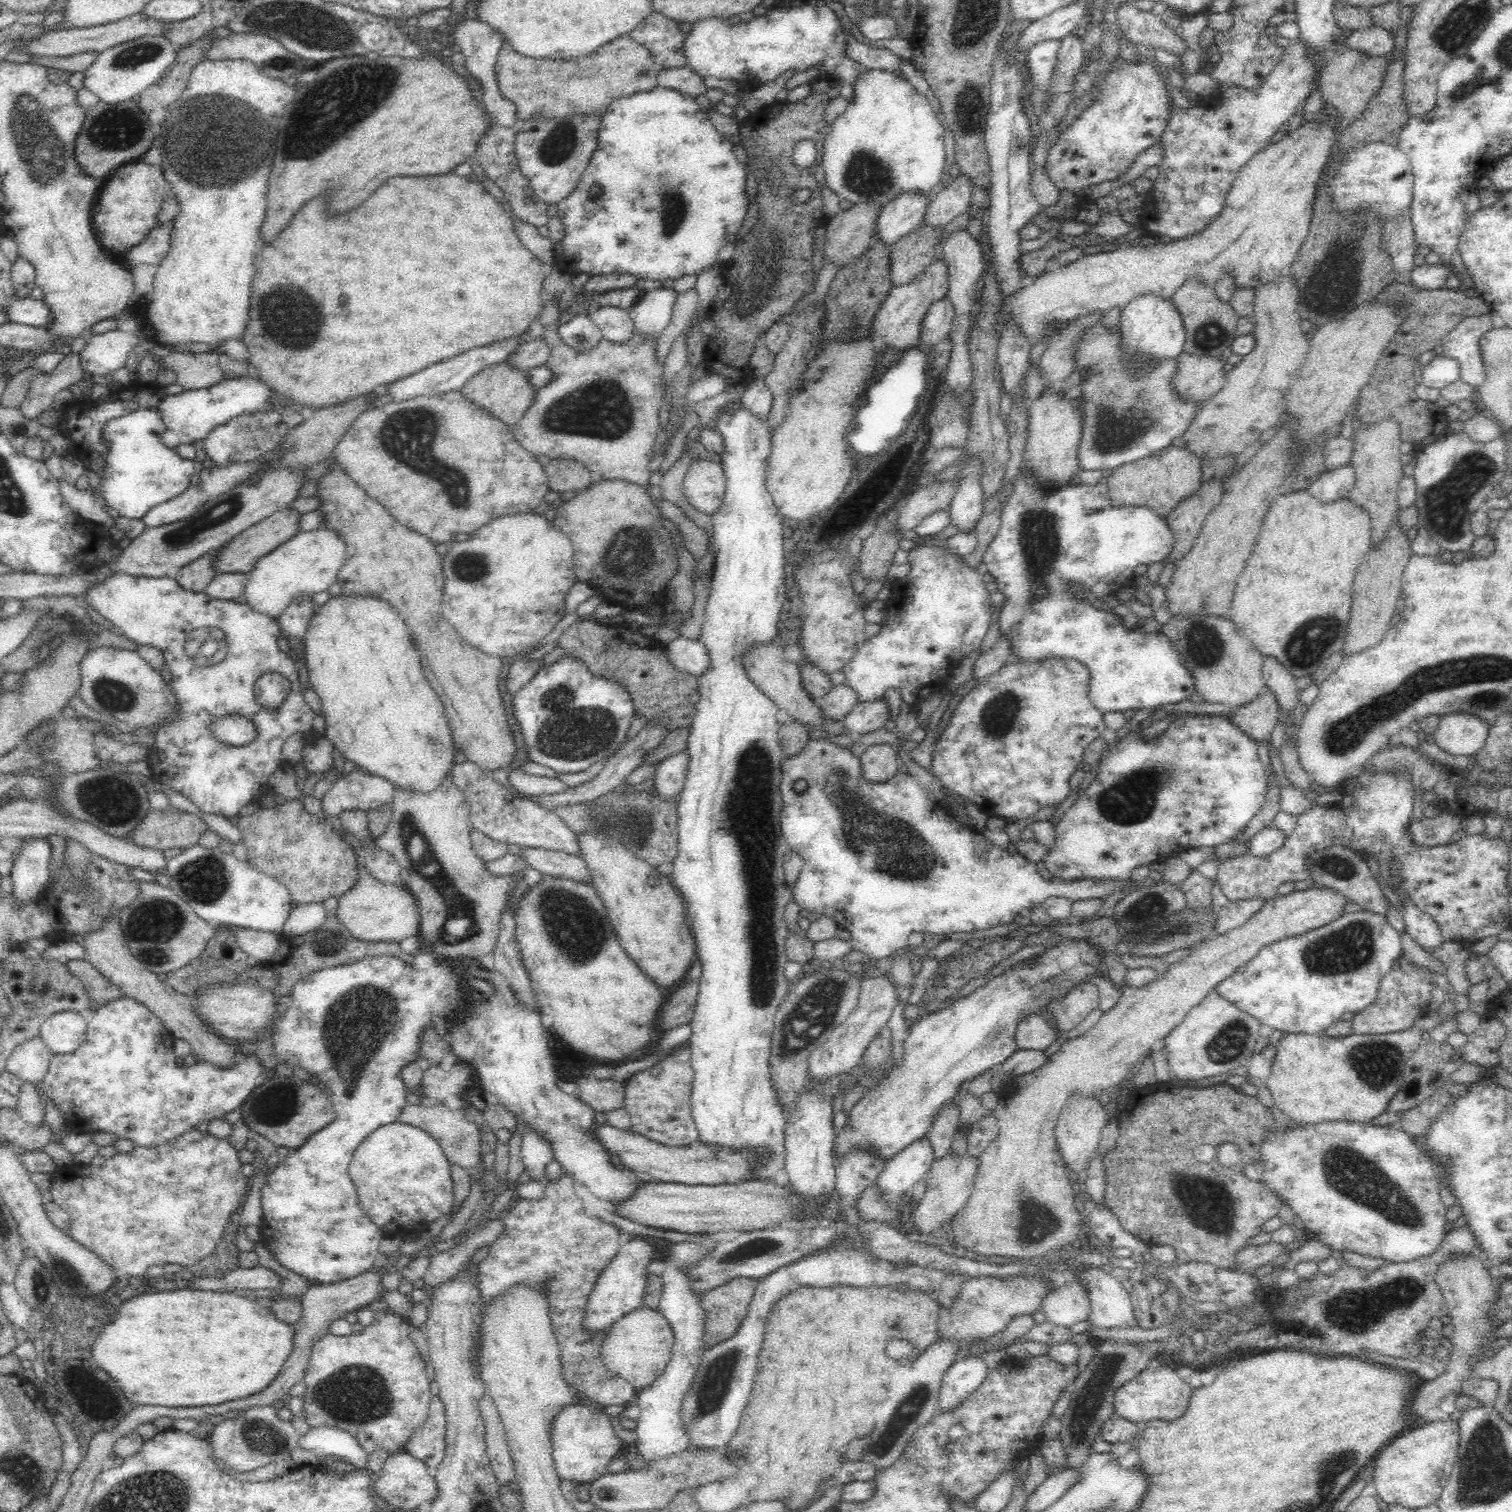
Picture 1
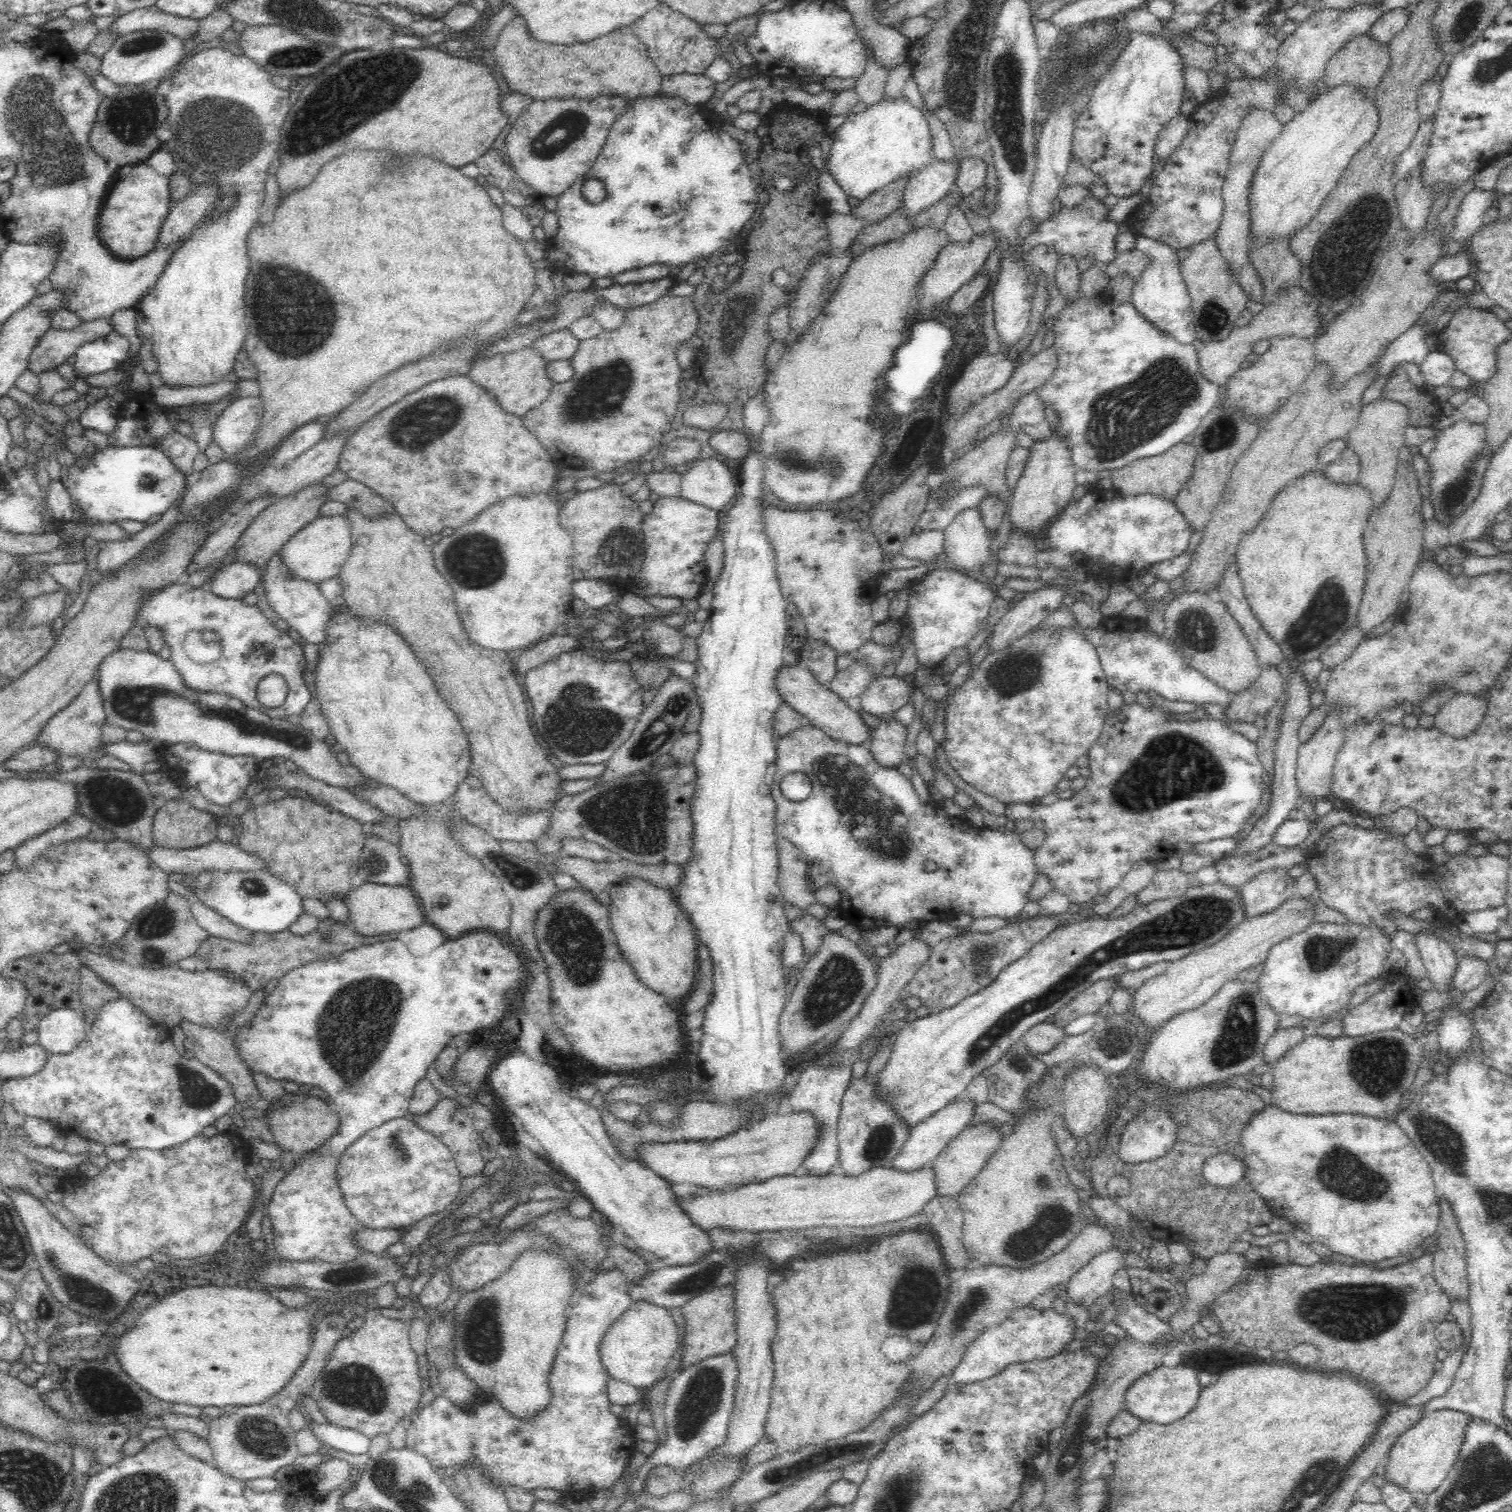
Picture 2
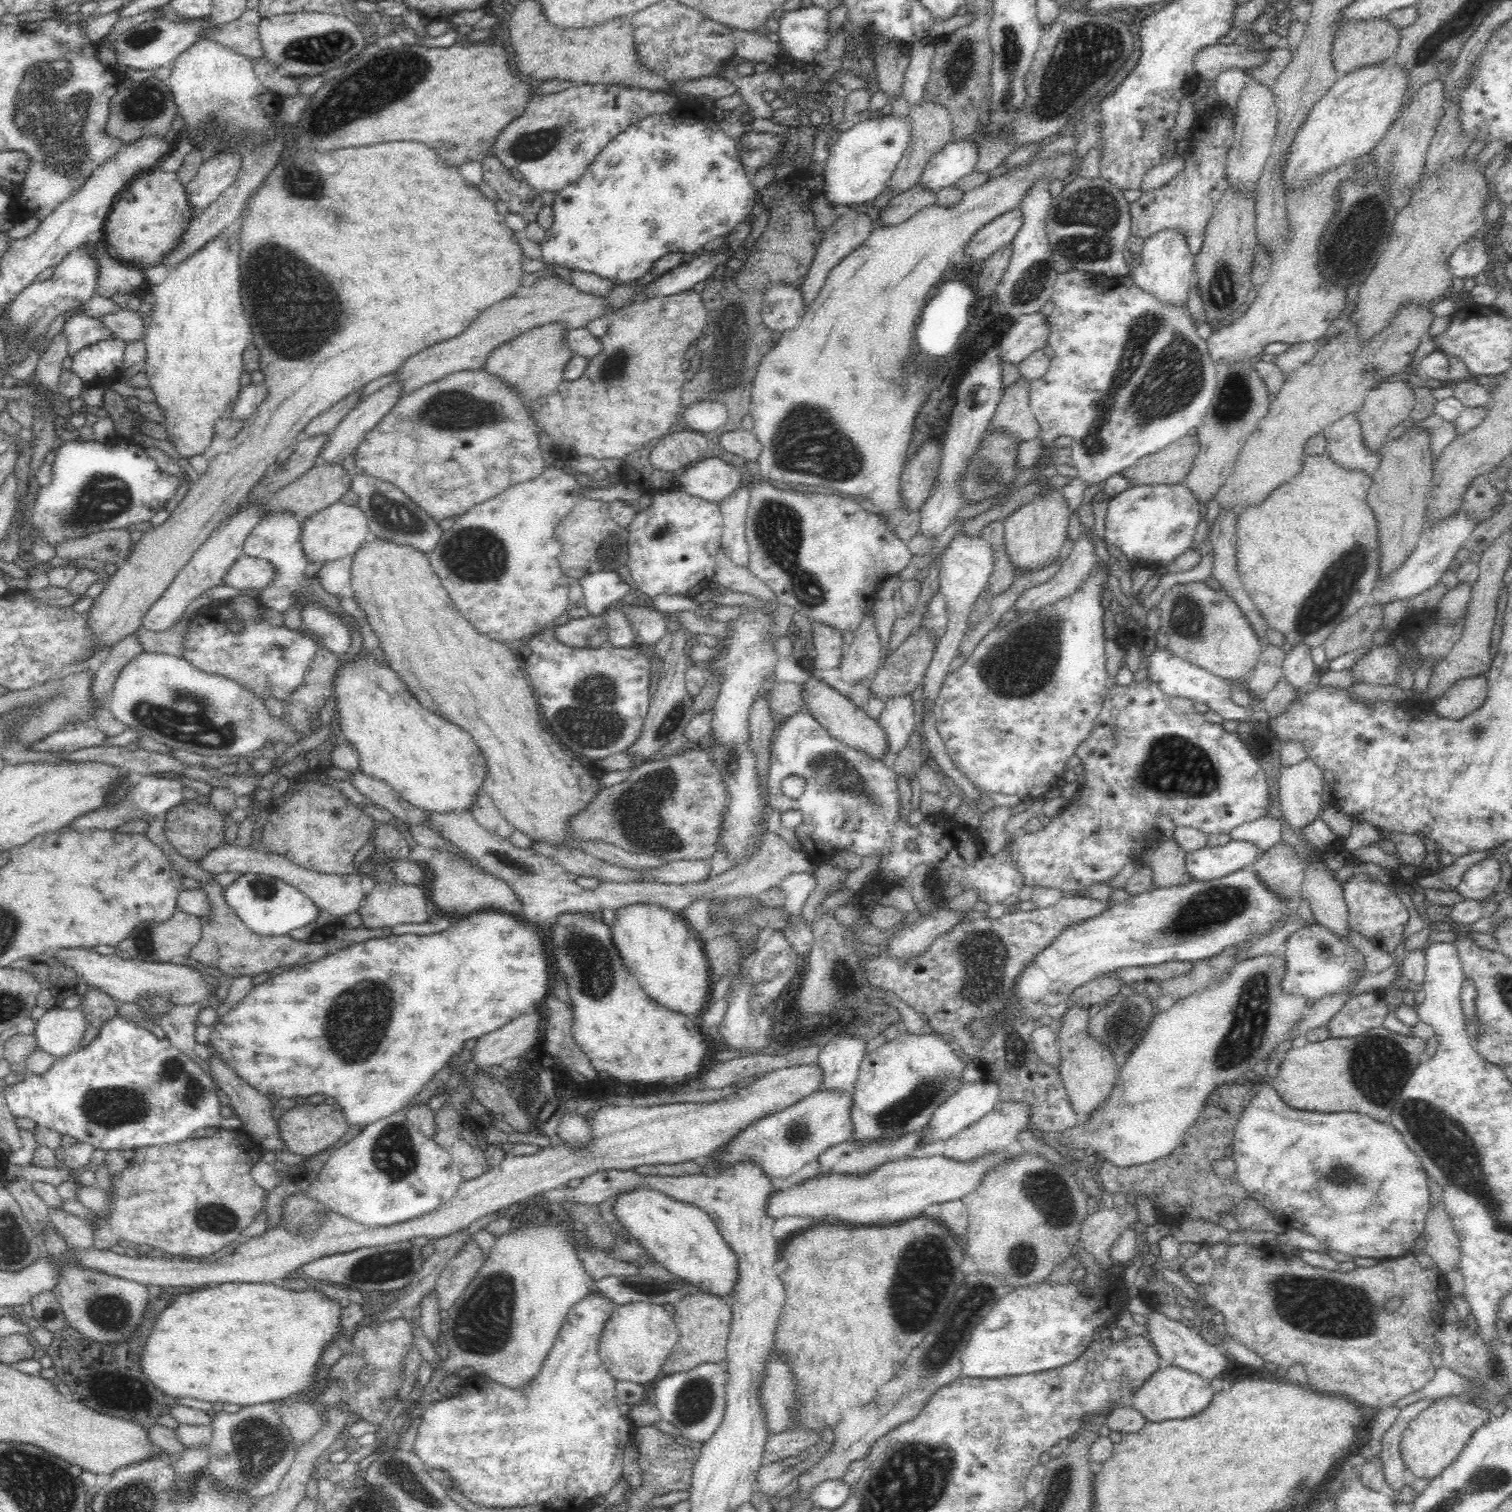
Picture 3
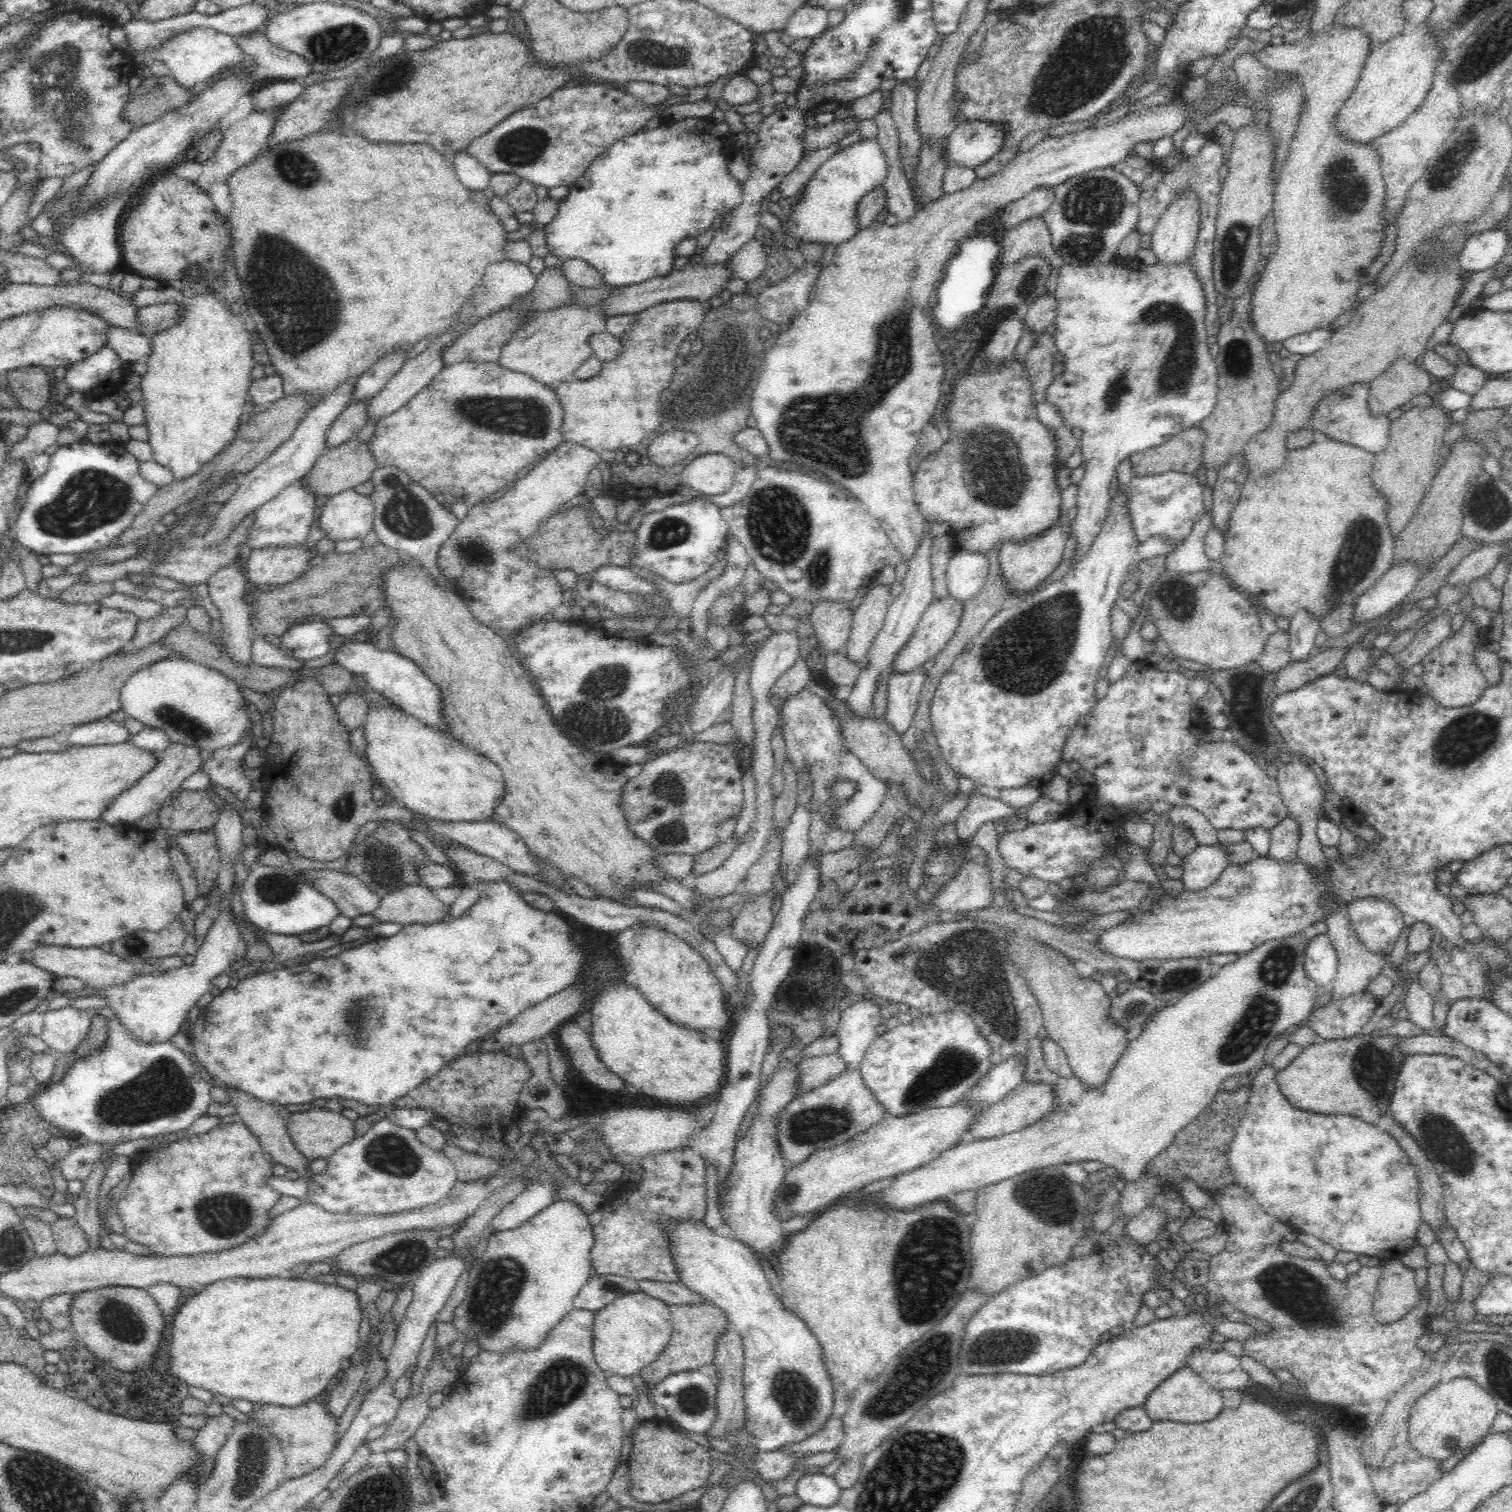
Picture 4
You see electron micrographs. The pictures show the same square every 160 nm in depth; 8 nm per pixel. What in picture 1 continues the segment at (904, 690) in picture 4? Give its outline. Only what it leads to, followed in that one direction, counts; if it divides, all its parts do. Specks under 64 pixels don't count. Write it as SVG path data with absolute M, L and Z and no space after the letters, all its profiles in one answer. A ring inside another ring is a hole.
M888 744L868 747L860 757L862 779L872 784L881 784L892 779L897 774L900 763L896 753L896 747Z

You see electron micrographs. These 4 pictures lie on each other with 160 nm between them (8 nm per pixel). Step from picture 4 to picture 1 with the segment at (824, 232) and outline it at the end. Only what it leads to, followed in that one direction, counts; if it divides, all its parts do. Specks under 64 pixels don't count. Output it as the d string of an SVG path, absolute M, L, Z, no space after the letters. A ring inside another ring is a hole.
M879 69L860 73L853 89L855 101L830 123L828 136L824 139L821 160L828 188L852 204L877 202L884 205L904 192L928 194L937 191L946 164L943 137L946 125L930 105L928 97L918 93L903 75Z

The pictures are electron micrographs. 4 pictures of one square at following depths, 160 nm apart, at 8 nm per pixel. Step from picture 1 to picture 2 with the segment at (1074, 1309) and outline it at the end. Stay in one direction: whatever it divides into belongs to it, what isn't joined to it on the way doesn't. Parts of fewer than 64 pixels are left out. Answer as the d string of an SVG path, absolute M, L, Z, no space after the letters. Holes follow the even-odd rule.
M1114 1248L1098 1254L1066 1283L1068 1303L1082 1305L1089 1311L1096 1299L1111 1291L1114 1273L1126 1266L1128 1255L1126 1251Z

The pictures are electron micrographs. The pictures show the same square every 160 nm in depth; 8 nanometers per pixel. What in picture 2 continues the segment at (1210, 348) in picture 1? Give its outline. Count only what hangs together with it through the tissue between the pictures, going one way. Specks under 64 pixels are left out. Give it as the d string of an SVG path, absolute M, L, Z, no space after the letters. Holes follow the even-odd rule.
M1215 232L1202 242L1175 251L1182 264L1182 278L1188 295L1192 299L1191 311L1195 320L1196 341L1225 340L1238 327L1240 312L1246 309L1249 299L1238 284L1239 276L1228 271L1228 263L1220 255L1216 244Z

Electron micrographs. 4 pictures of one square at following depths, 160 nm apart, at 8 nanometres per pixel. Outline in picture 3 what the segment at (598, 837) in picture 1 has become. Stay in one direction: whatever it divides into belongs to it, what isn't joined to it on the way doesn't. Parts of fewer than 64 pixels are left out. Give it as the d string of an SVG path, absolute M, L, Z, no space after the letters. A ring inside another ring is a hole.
M634 903L615 910L613 921L609 924L614 946L627 969L636 977L642 990L662 1006L677 1013L696 1019L706 1010L712 982L709 976L709 962L706 958L704 942L689 927L684 916L677 912L650 903Z

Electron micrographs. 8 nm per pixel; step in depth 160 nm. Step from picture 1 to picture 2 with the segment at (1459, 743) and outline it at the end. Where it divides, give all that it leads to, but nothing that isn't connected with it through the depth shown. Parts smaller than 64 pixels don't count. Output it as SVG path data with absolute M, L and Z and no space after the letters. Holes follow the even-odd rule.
M1455 694L1435 714L1435 727L1450 737L1472 735L1487 711L1488 698L1475 694Z

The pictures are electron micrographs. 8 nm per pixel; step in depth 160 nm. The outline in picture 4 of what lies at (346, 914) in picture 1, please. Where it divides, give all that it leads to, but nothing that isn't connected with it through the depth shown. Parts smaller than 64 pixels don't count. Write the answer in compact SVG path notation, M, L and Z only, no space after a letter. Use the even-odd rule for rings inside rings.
M425 885L402 886L385 894L371 914L379 922L428 924L448 918L449 907Z

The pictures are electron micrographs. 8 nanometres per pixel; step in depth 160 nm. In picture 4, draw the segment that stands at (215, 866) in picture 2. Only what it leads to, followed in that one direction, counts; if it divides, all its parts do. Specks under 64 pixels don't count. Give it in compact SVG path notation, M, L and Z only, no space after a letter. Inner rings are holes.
M308 870L304 871L304 879L316 885L324 896L331 898L340 914L351 919L361 914L371 914L380 904L381 897L352 874L334 870Z

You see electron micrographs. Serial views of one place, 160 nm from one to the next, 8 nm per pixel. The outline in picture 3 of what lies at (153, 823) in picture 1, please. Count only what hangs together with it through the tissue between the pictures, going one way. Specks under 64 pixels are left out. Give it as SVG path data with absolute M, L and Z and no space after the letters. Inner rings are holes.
M197 802L179 803L168 810L161 817L164 834L168 842L176 849L178 854L185 856L191 861L202 860L211 850L224 845L224 822L222 813L216 810L210 803L198 804Z

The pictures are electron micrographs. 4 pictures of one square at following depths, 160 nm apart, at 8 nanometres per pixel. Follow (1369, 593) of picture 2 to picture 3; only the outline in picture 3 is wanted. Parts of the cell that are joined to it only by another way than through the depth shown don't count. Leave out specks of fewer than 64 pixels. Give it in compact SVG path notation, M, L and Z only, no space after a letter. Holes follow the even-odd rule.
M1425 422L1406 428L1405 433L1386 442L1382 448L1380 464L1372 476L1367 503L1377 520L1378 543L1380 543L1379 577L1388 578L1402 562L1414 552L1426 522L1426 504L1432 490L1434 464L1429 449L1432 430Z

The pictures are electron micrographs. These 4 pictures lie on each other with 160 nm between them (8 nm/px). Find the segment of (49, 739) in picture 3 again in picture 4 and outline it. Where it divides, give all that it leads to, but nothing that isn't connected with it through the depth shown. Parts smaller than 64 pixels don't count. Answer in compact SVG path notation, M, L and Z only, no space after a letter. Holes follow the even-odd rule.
M108 717L76 725L68 736L70 746L117 744L129 739L130 734L123 722L116 722Z

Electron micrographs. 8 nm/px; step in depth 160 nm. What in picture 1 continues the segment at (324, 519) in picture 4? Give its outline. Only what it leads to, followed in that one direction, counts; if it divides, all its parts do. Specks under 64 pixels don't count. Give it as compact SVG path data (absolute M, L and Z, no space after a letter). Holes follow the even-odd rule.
M321 525L315 530L298 533L256 561L255 567L247 573L242 598L256 612L277 618L286 610L292 598L328 590L331 584L337 582L337 574L344 561L344 539L327 526Z

